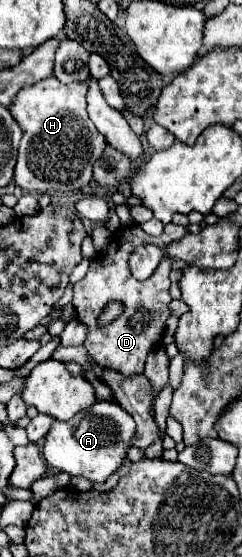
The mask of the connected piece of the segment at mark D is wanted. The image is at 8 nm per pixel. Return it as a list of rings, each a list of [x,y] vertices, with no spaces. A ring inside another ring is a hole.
[[[129,224],[119,228],[119,232],[115,232],[111,236],[111,242],[105,250],[101,250],[89,264],[89,272],[87,276],[73,286],[73,300],[71,304],[77,310],[77,320],[83,322],[87,326],[87,338],[85,338],[85,348],[87,352],[101,360],[101,364],[105,364],[107,368],[113,368],[117,372],[121,372],[123,376],[135,376],[143,372],[145,366],[145,358],[147,354],[159,346],[163,330],[165,330],[165,320],[171,316],[169,312],[169,272],[173,266],[173,258],[165,256],[161,260],[161,266],[157,266],[155,274],[151,276],[151,280],[139,282],[133,280],[129,266],[127,266],[127,258],[129,252],[133,252],[133,248],[153,242],[155,246],[167,246],[179,238],[183,238],[187,234],[187,228],[177,226],[177,224],[167,224],[161,236],[149,236],[141,230],[141,226],[137,224]],[[109,302],[121,302],[123,304],[123,312],[107,326],[99,326],[99,316],[105,310],[105,306]]]

